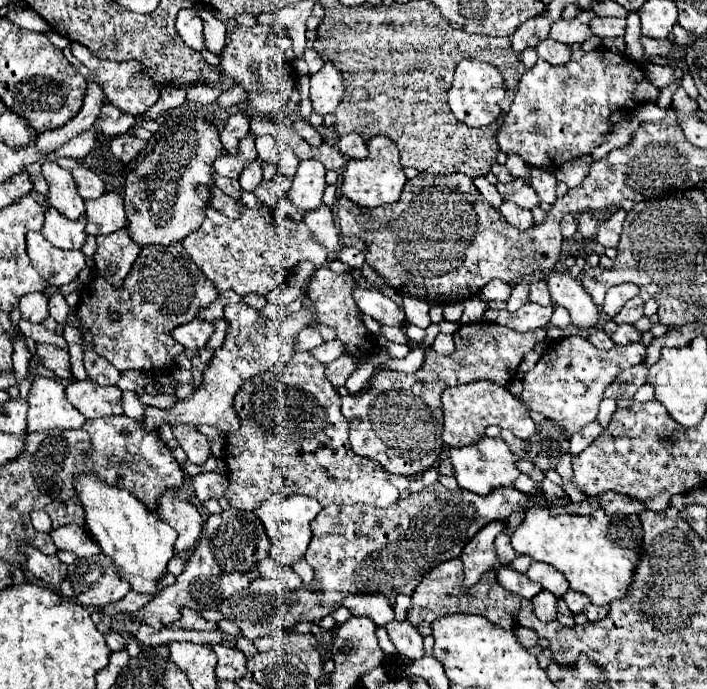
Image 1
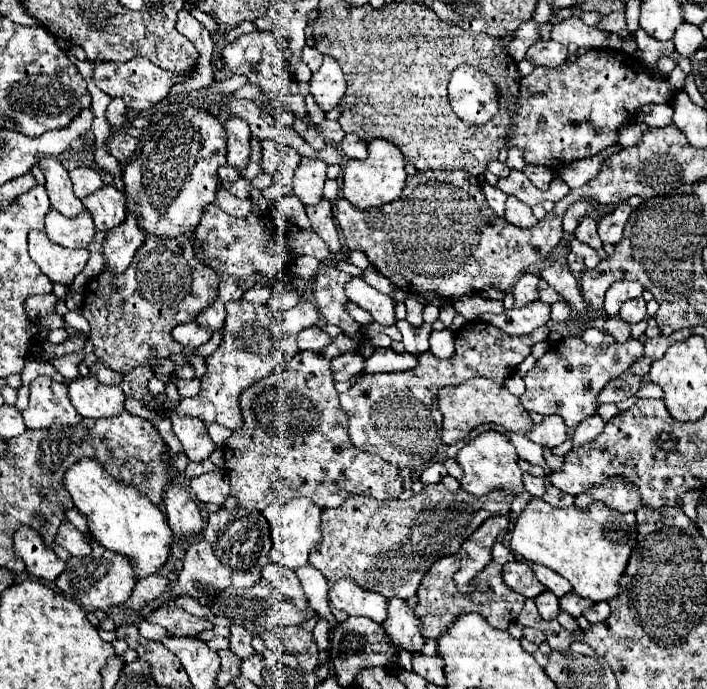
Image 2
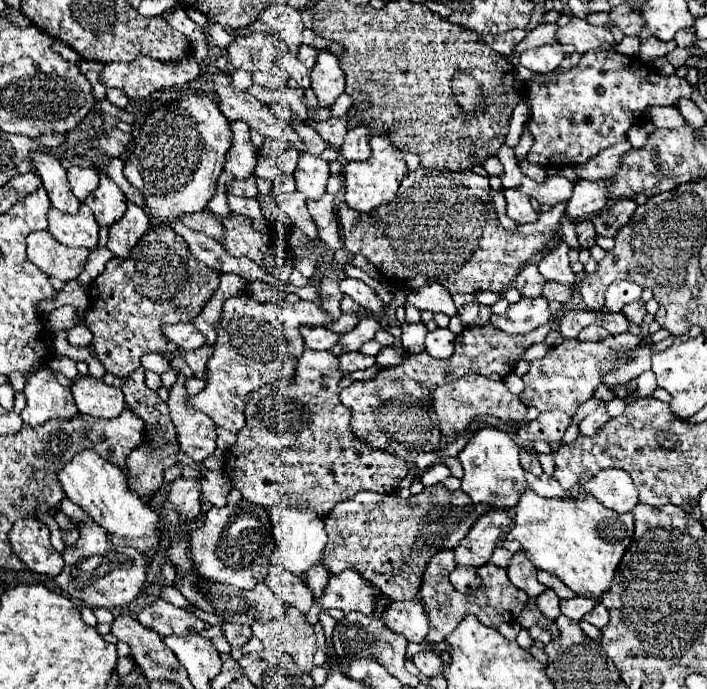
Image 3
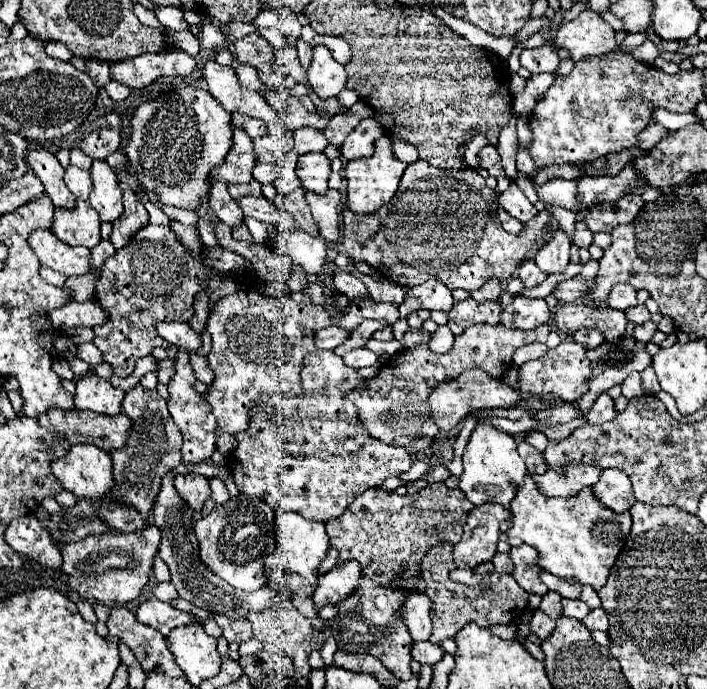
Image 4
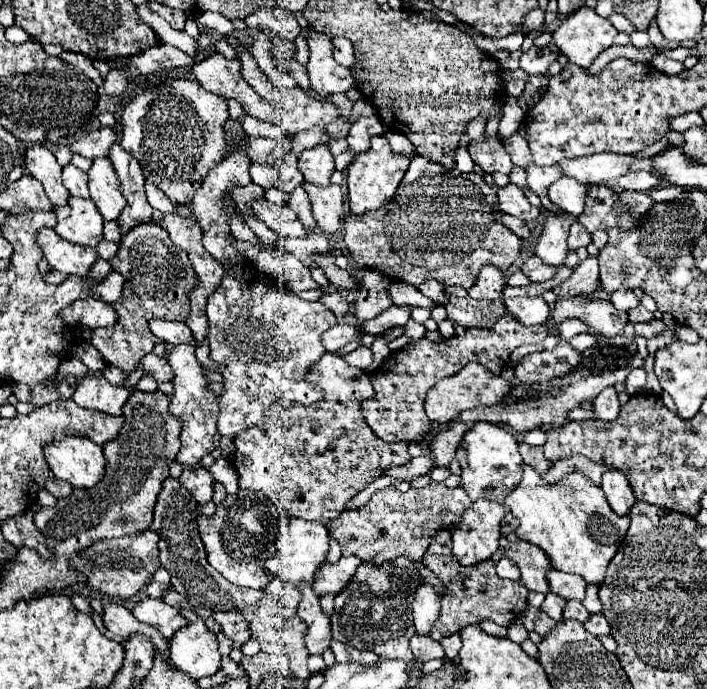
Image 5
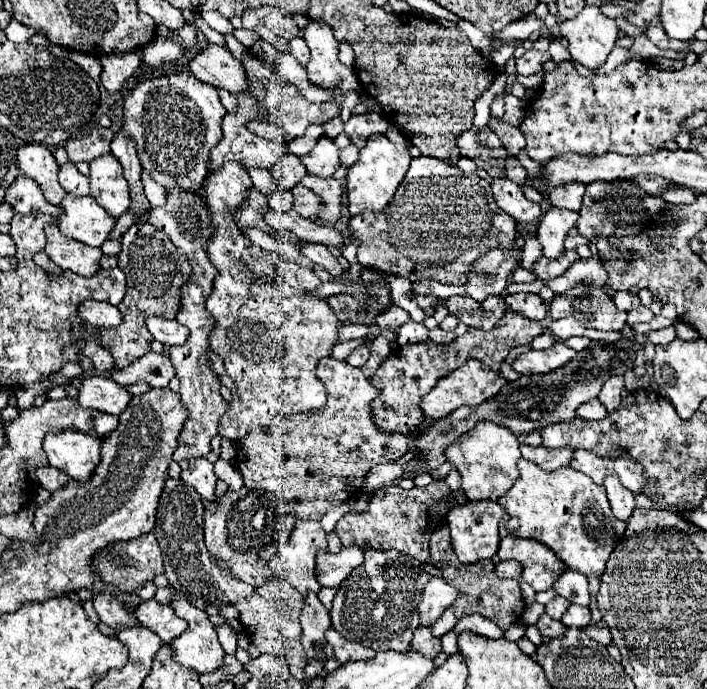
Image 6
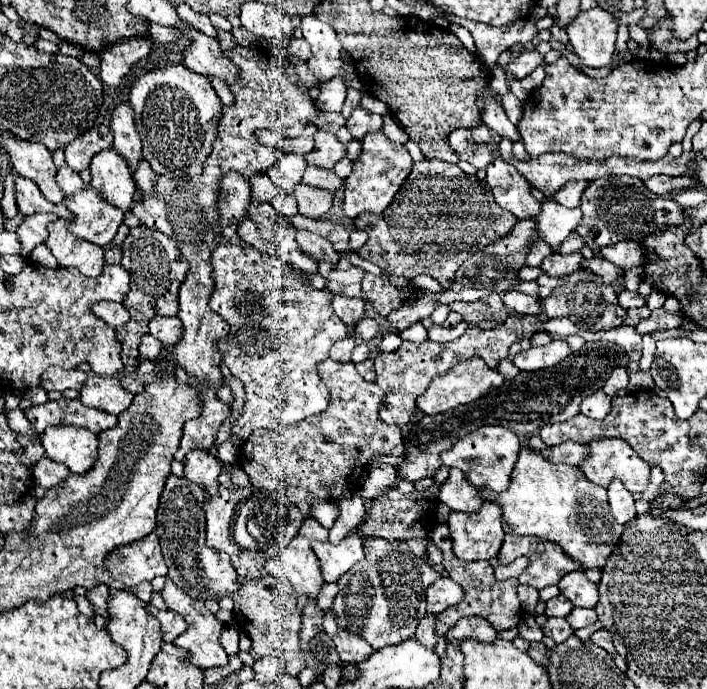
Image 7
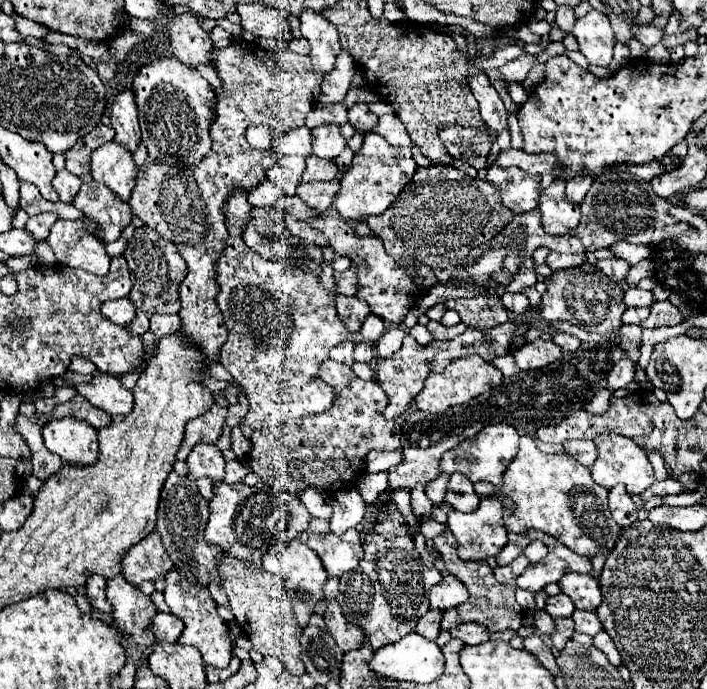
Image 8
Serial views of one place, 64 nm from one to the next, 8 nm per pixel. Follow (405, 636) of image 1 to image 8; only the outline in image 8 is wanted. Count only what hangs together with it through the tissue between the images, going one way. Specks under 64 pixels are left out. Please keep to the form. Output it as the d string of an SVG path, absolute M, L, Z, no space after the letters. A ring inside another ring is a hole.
M452 574L444 576L442 582L430 590L430 608L448 610L462 604L464 600L468 600L468 588L460 584L460 580Z

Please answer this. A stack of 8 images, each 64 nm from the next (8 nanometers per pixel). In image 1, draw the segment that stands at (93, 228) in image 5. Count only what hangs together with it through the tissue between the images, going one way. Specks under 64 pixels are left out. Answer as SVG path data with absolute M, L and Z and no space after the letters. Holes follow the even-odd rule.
M56 208L46 212L46 222L42 228L42 236L62 250L80 250L86 244L86 216L78 220L68 220Z

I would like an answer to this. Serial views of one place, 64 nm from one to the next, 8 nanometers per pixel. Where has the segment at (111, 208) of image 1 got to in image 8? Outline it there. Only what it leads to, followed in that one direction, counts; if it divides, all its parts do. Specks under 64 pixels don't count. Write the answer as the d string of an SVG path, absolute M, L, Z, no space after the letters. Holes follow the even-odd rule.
M110 140L92 152L92 178L112 188L122 200L130 198L136 184L136 162L124 144Z

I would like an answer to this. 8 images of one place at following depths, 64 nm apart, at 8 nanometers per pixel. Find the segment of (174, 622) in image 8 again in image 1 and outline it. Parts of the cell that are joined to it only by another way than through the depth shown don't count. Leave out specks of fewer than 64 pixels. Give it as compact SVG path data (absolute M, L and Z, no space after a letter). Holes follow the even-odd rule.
M182 608L182 616L178 620L174 620L172 624L168 624L168 628L174 628L174 630L216 630L216 624L204 620L190 608Z

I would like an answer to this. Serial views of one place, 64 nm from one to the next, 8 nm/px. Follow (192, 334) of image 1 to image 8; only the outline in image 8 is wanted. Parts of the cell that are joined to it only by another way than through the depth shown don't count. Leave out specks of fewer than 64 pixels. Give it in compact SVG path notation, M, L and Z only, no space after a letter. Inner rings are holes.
M152 314L150 316L150 330L156 334L156 338L174 334L180 326L182 326L182 320L178 314Z

